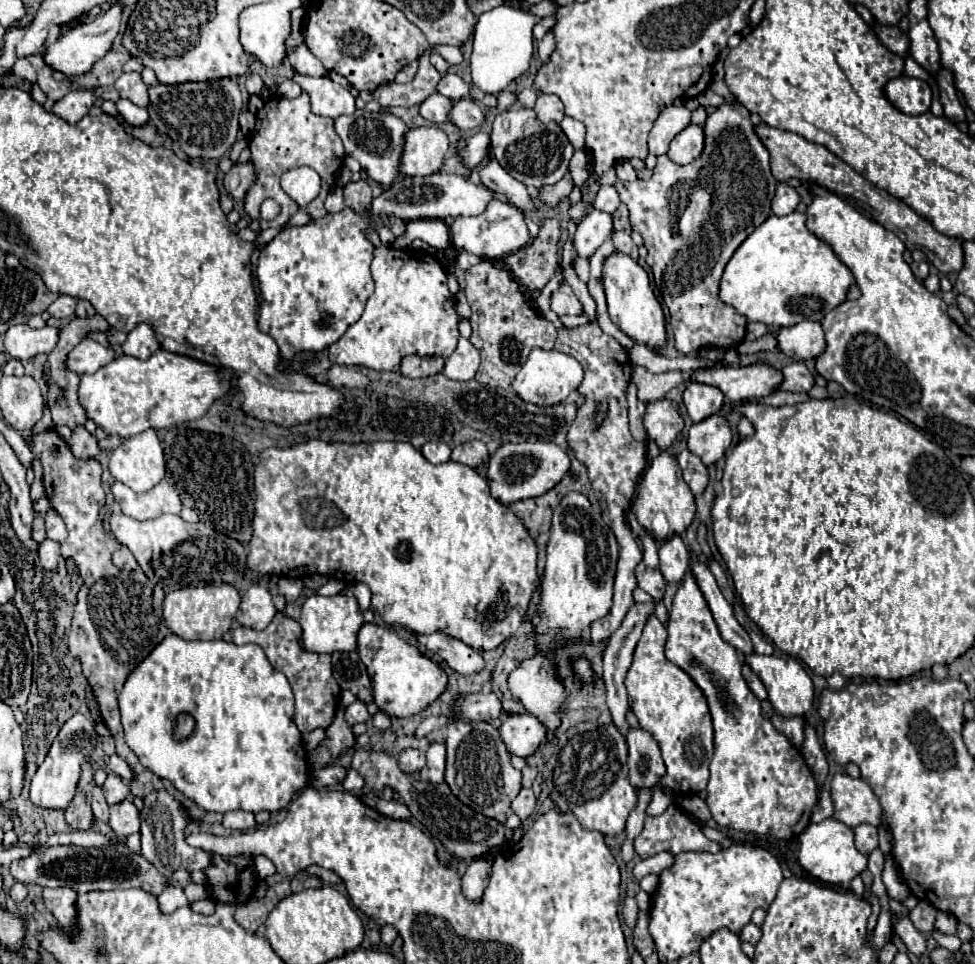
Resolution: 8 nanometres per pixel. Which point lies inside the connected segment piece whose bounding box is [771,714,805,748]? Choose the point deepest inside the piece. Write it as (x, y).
(792, 727)

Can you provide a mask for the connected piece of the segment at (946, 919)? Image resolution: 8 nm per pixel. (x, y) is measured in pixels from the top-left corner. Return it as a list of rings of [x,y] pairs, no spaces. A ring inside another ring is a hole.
[[[937,912],[935,918],[935,929],[940,931],[943,934],[955,934],[957,928],[957,920],[953,914],[947,914],[947,912]]]

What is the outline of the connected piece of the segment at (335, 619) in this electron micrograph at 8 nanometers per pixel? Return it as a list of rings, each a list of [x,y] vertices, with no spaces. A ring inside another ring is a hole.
[[[313,594],[305,600],[301,608],[299,624],[303,628],[303,644],[307,652],[323,652],[323,654],[349,652],[349,650],[355,650],[357,632],[363,626],[363,612],[353,596],[337,594],[337,596],[325,598],[325,596]]]

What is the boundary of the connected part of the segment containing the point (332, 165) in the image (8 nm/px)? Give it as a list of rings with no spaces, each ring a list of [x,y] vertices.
[[[303,92],[301,96],[297,96],[293,100],[273,98],[269,102],[265,102],[265,106],[257,112],[257,126],[255,126],[255,132],[249,140],[249,150],[251,150],[251,162],[255,168],[255,182],[249,188],[249,192],[245,194],[245,202],[243,202],[245,212],[251,218],[259,218],[259,208],[265,198],[273,198],[281,206],[279,216],[273,222],[267,222],[263,228],[283,226],[289,220],[289,216],[293,212],[297,212],[297,202],[291,200],[279,186],[279,176],[293,166],[311,166],[323,178],[321,194],[305,210],[313,218],[323,218],[327,214],[323,202],[325,202],[329,190],[337,182],[337,172],[343,168],[345,150],[343,150],[341,138],[333,130],[333,120],[311,112],[309,94]]]

